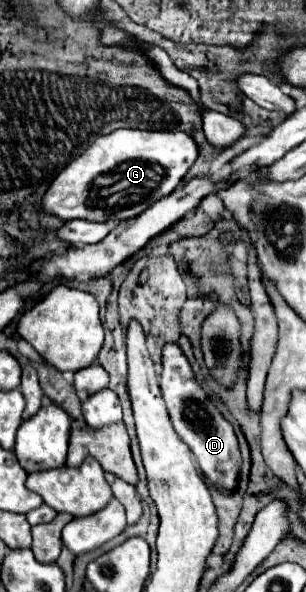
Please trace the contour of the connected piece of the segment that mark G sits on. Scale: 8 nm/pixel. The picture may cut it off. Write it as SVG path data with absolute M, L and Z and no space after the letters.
M115 130L97 138L55 178L43 198L43 206L49 214L71 220L57 232L61 240L69 244L95 244L109 234L109 228L97 222L121 222L139 216L147 206L171 194L181 184L197 156L199 146L185 132Z

